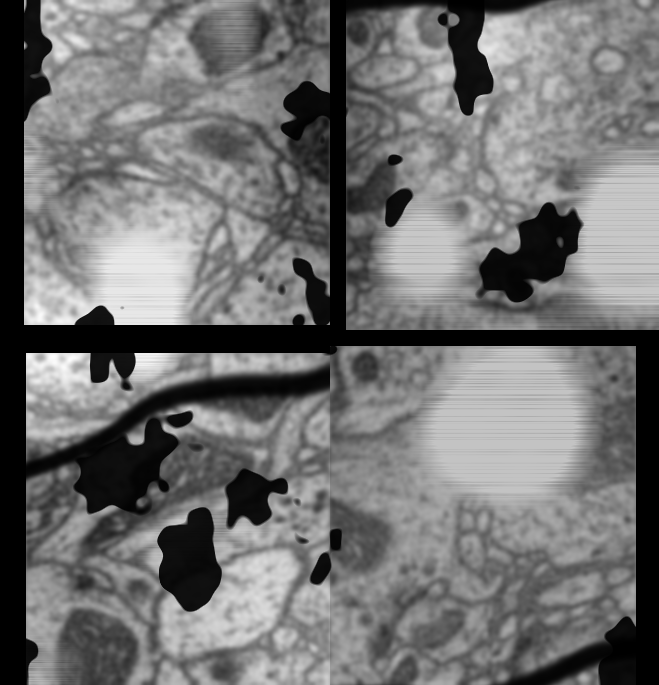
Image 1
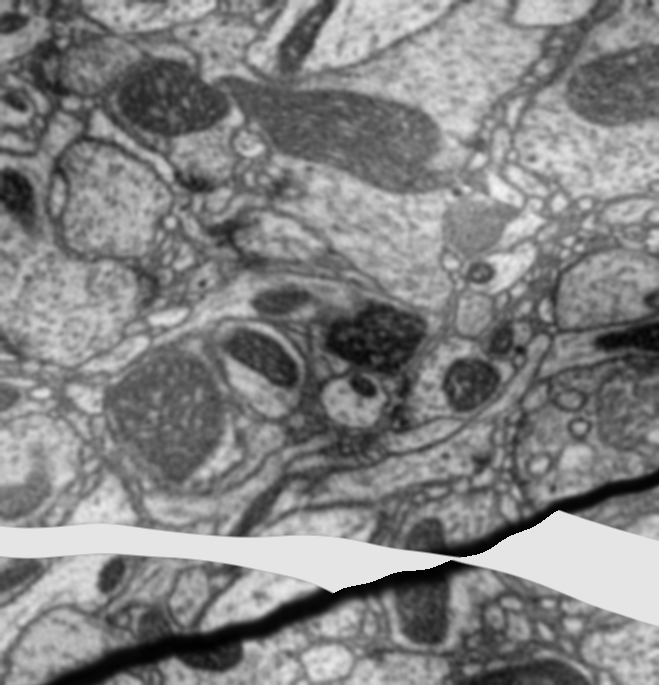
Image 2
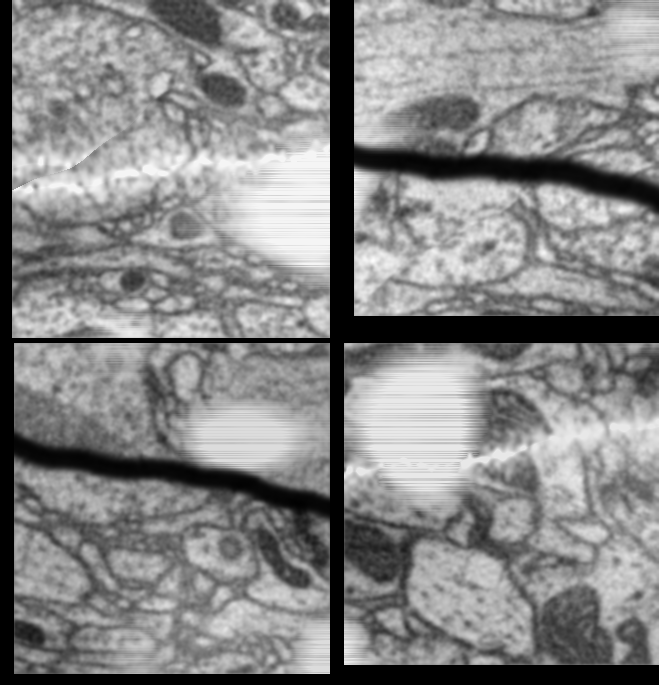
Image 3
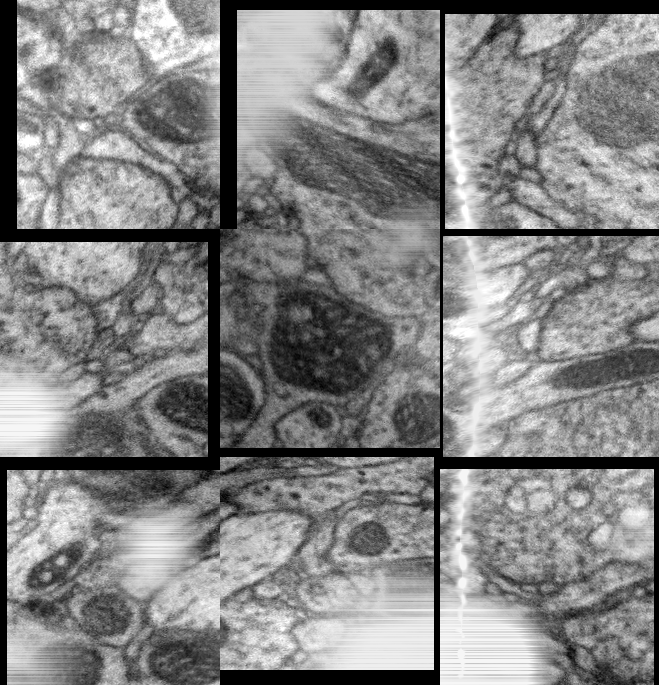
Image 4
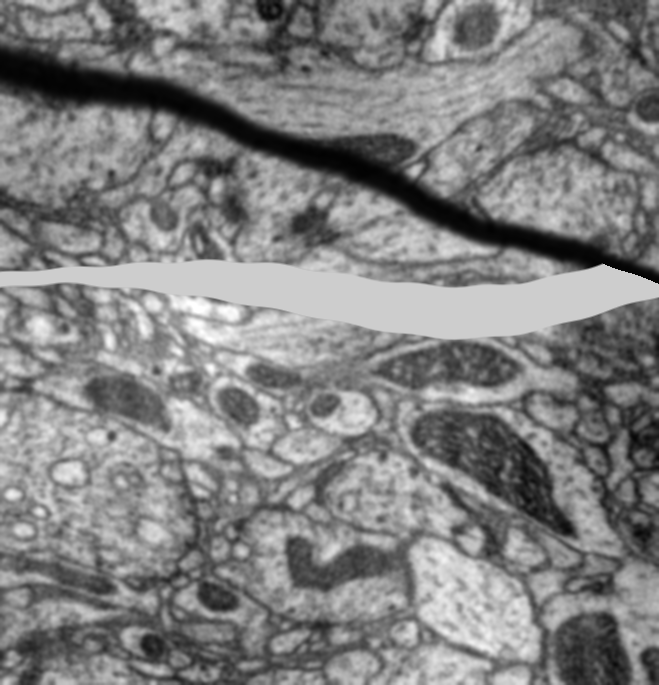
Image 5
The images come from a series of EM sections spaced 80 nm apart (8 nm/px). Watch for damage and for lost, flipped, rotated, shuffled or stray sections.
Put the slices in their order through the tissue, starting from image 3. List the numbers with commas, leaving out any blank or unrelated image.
3, 5, 1, 4, 2

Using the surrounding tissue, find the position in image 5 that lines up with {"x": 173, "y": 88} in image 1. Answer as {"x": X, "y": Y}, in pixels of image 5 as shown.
{"x": 517, "y": 63}

